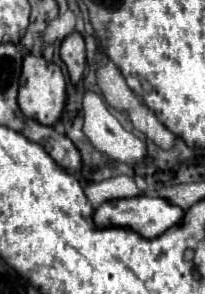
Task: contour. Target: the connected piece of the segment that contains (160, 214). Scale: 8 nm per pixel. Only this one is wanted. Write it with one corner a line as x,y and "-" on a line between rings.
135,196
109,200
95,210
95,224
129,226
143,238
157,238
161,232
181,224
185,210
161,196

